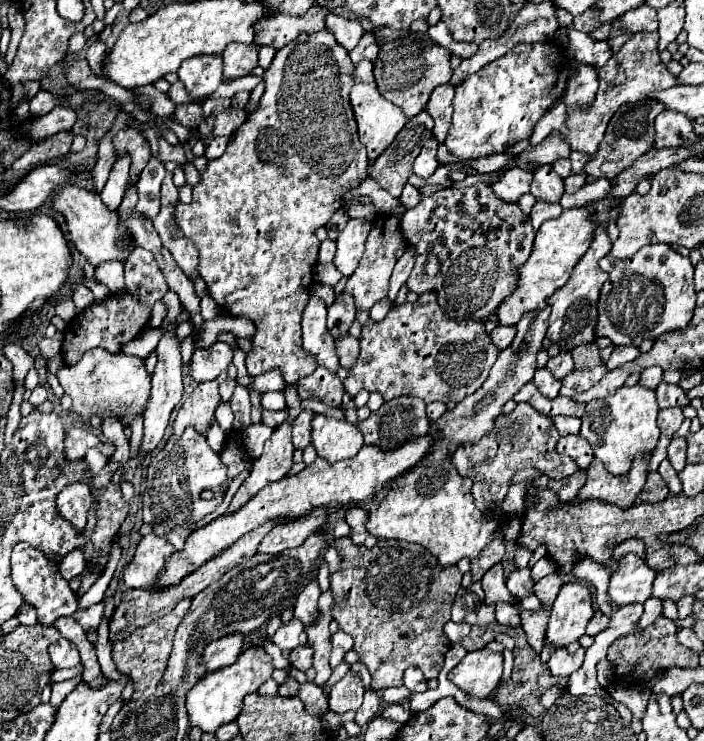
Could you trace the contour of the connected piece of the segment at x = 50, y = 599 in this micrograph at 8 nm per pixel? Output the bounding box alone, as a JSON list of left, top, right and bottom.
[11,541,77,627]

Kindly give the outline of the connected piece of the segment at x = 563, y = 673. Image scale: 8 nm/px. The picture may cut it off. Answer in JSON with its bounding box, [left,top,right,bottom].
[547,647,585,677]

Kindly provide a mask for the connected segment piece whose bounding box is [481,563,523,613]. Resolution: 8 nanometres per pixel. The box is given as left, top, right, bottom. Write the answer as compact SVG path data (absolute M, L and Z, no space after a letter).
M497 563L495 567L491 567L485 573L485 577L481 579L481 585L483 585L483 591L485 591L487 603L493 603L495 605L495 603L505 601L505 603L511 603L511 605L519 607L519 613L523 613L523 607L517 605L515 597L505 587L505 573L503 573L503 565L501 563Z

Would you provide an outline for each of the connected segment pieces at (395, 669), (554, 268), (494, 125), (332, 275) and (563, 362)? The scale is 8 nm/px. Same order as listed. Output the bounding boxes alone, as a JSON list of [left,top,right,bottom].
[[331,537,461,691],[497,205,599,325],[445,43,571,161],[315,263,343,287],[547,353,573,381]]

